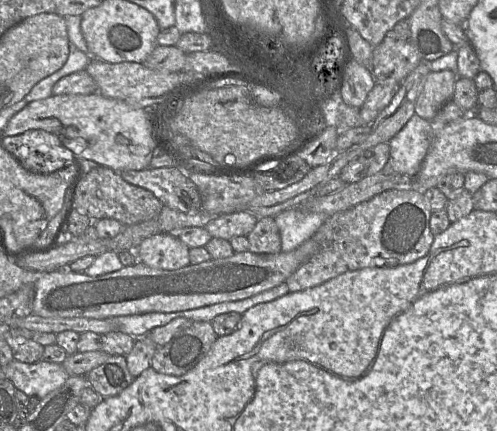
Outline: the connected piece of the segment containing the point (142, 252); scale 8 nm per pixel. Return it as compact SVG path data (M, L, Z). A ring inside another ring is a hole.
M158 233L138 246L141 263L162 270L177 270L190 264L190 249L172 233Z

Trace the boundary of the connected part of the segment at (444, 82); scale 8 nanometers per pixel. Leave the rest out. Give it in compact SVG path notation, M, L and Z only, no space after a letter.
M450 70L430 71L415 102L415 114L432 121L440 108L452 99L457 77Z

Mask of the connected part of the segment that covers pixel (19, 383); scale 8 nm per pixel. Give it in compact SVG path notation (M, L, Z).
M12 360L2 367L5 378L28 396L44 398L70 377L62 364L39 361L33 364Z

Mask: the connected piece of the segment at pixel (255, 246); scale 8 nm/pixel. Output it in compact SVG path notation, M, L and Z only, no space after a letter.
M259 218L247 236L249 251L255 254L277 254L281 251L281 236L275 218Z

